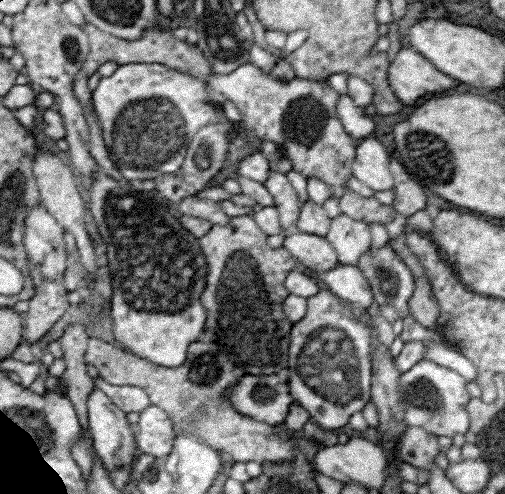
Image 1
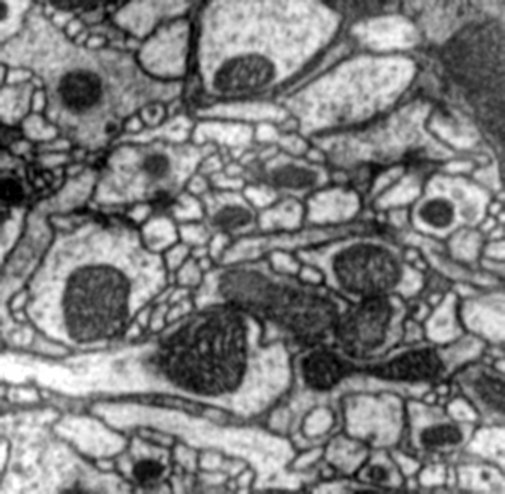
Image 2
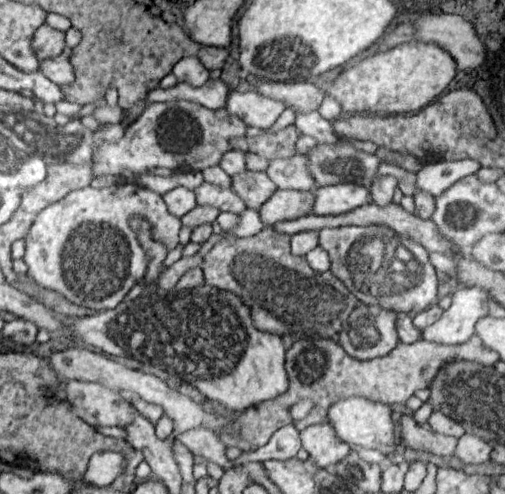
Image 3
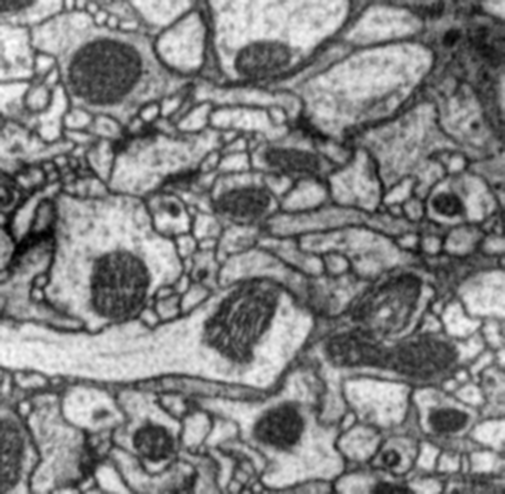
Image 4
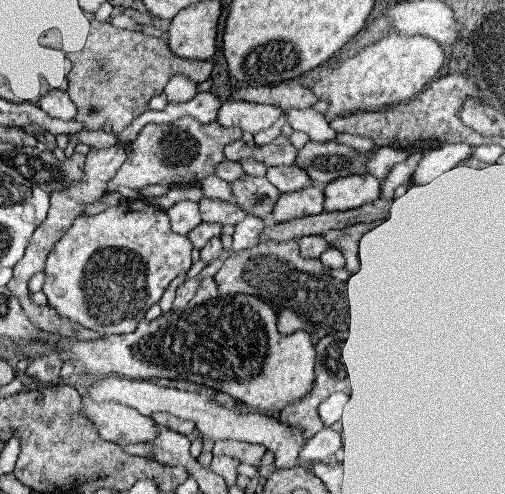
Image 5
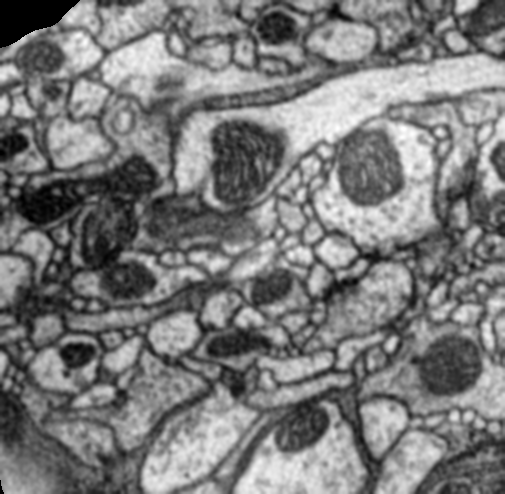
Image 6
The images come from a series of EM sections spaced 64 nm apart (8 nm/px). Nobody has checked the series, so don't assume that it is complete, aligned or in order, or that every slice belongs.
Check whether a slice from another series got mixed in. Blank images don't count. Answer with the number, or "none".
none

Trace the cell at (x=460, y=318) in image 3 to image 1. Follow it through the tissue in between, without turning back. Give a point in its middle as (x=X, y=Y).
(x=358, y=461)

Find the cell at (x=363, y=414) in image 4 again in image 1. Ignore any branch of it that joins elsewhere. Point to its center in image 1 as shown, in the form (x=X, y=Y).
(x=197, y=469)

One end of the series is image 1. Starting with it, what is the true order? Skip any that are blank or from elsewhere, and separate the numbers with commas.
1, 3, 5, 2, 6, 4

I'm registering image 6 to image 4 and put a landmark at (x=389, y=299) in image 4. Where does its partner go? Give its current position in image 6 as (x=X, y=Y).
(x=107, y=242)

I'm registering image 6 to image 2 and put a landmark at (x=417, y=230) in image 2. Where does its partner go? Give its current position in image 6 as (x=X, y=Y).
(x=87, y=335)

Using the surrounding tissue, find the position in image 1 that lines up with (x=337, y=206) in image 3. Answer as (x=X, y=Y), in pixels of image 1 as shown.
(x=347, y=289)

